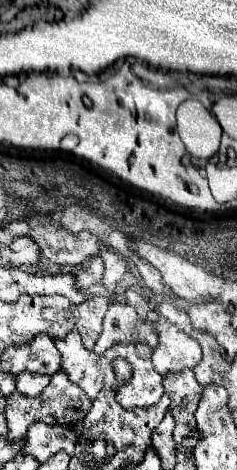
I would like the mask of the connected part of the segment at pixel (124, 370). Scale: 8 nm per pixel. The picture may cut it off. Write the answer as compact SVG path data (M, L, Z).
M116 358L114 362L112 362L112 368L114 368L114 374L116 374L116 378L120 380L120 382L128 382L130 378L132 378L132 366L124 360L124 358Z

